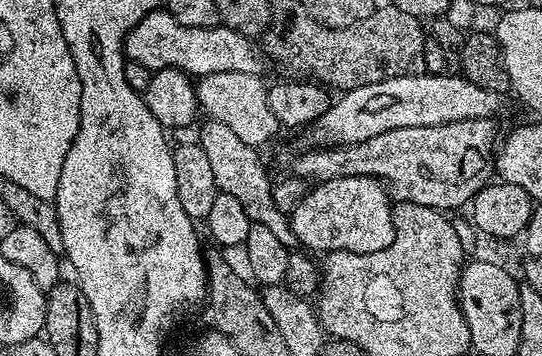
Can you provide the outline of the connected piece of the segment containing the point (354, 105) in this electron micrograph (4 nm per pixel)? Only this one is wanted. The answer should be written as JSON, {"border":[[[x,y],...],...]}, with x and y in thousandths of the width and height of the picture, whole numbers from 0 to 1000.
{"border":[[[760,205],[729,222],[707,222],[699,233],[677,233],[677,244],[638,250],[629,272],[609,292],[605,312],[589,323],[589,334],[568,354],[568,404],[577,413],[613,413],[670,402],[670,390],[692,390],[692,379],[707,379],[707,368],[729,368],[736,357],[799,357],[839,340],[900,340],[917,334],[932,306],[934,264],[899,256],[876,233],[869,233],[854,211],[819,205]]]}

